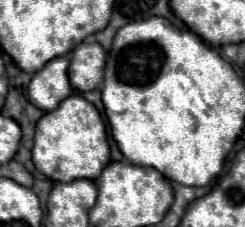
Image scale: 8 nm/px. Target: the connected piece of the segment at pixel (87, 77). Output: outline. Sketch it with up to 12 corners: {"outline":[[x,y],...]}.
{"outline":[[79,43],[69,55],[73,89],[93,91],[103,81],[103,47]]}

